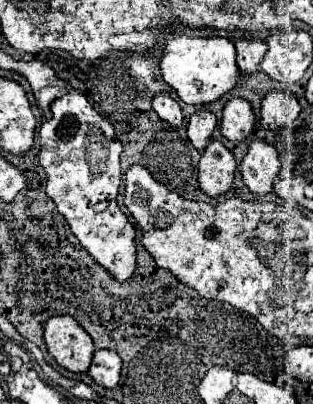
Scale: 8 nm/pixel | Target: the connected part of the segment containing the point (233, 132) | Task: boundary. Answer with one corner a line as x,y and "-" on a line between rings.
232,96
222,110
220,120
222,134
232,142
244,142
252,134
252,128
254,128
254,112
250,102
240,96

